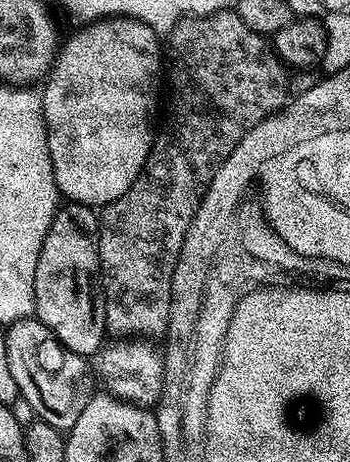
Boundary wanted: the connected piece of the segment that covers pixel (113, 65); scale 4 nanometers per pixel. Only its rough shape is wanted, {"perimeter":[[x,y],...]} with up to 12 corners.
{"perimeter":[[87,22],[40,110],[54,180],[101,209],[156,138],[159,32]]}

